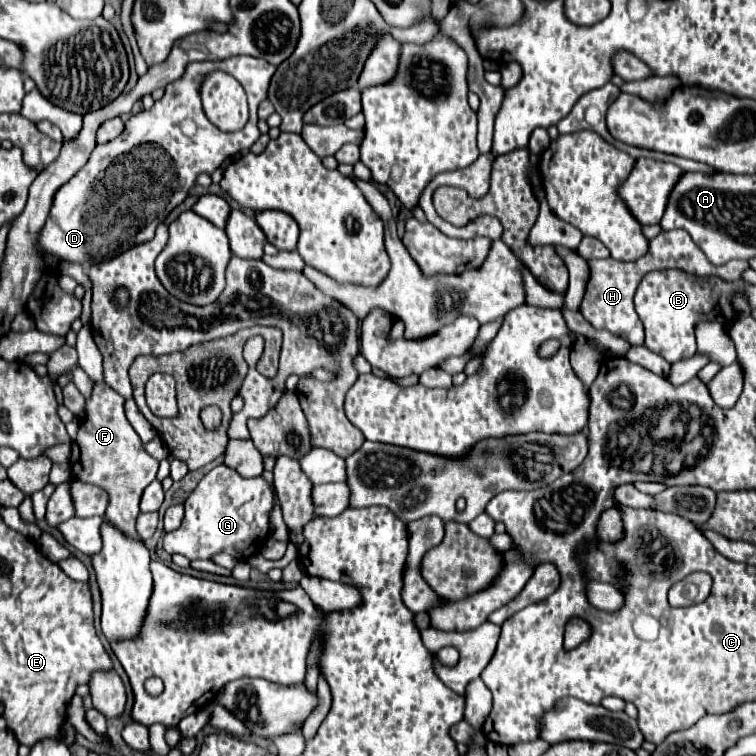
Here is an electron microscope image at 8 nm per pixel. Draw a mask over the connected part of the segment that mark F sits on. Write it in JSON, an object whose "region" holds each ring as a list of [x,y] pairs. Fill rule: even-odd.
{"region":[[[107,383],[93,385],[91,397],[85,401],[85,421],[79,425],[77,439],[73,441],[71,471],[75,479],[105,489],[109,495],[105,513],[109,522],[129,537],[139,539],[135,531],[135,519],[139,515],[141,493],[155,479],[159,461],[143,451],[139,435],[135,429],[131,429],[131,425],[127,425],[123,403],[125,399]]]}

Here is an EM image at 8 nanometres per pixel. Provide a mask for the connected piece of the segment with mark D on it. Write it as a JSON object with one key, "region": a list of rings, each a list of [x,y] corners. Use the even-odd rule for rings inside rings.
{"region":[[[245,55],[227,61],[189,63],[185,75],[165,87],[163,99],[155,101],[149,111],[133,115],[115,141],[97,145],[87,165],[57,191],[47,223],[39,235],[41,253],[51,253],[63,261],[75,261],[89,267],[119,255],[119,239],[121,253],[133,245],[151,241],[157,225],[165,221],[171,209],[183,203],[201,171],[213,173],[227,157],[249,149],[259,139],[257,107],[267,99],[267,87],[273,73],[275,65]],[[215,69],[233,75],[247,93],[249,121],[241,131],[223,133],[203,113],[199,81]],[[183,119],[193,119],[193,135],[183,133]]]}

